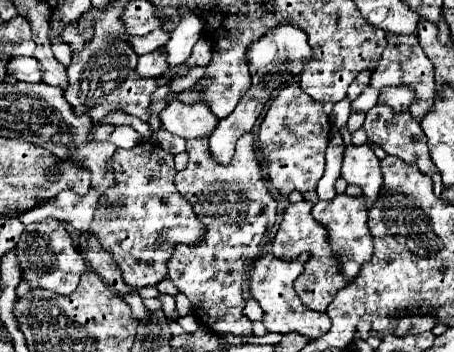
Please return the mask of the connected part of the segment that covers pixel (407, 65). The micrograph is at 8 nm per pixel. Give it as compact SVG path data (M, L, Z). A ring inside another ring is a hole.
M387 35L387 49L381 57L381 63L377 65L377 69L371 75L369 87L379 89L385 85L409 85L417 91L417 97L411 105L411 115L415 117L415 121L421 121L425 117L425 113L433 107L435 101L435 79L433 79L433 69L423 53L423 49L419 47L419 41L415 35Z

